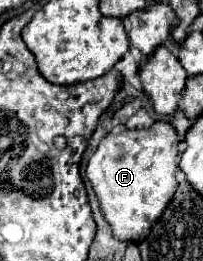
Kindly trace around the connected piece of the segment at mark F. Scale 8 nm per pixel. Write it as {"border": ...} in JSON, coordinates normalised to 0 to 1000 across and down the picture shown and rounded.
{"border":[[[764,467],[734,498],[704,490],[527,513],[488,544],[488,567],[448,598],[419,659],[458,705],[498,812],[576,920],[655,935],[704,927],[744,889],[754,851],[783,843],[783,820],[842,789],[842,759],[872,728],[872,552],[882,529],[833,467]]]}

